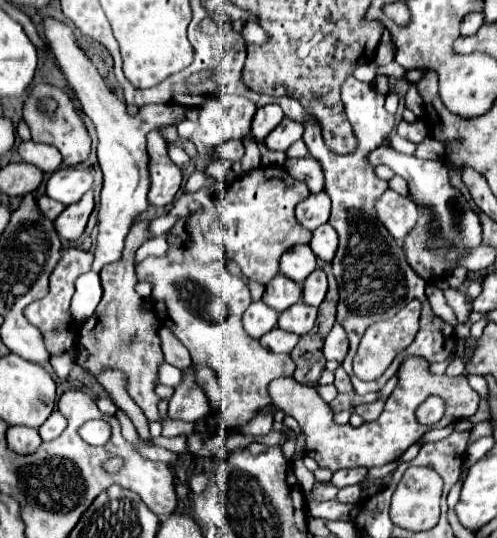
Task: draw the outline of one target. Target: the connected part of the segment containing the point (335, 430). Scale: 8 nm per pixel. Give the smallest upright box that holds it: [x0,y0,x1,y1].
[270,357,480,471]

